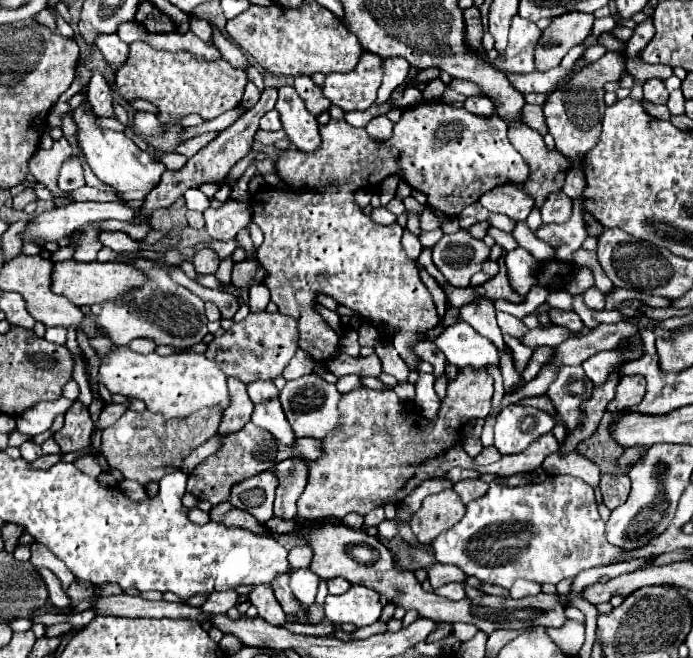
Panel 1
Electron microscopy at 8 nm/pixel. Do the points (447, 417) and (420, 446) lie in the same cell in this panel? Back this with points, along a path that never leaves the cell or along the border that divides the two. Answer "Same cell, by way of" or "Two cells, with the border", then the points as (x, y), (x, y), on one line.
Same cell, by way of (435, 432)

